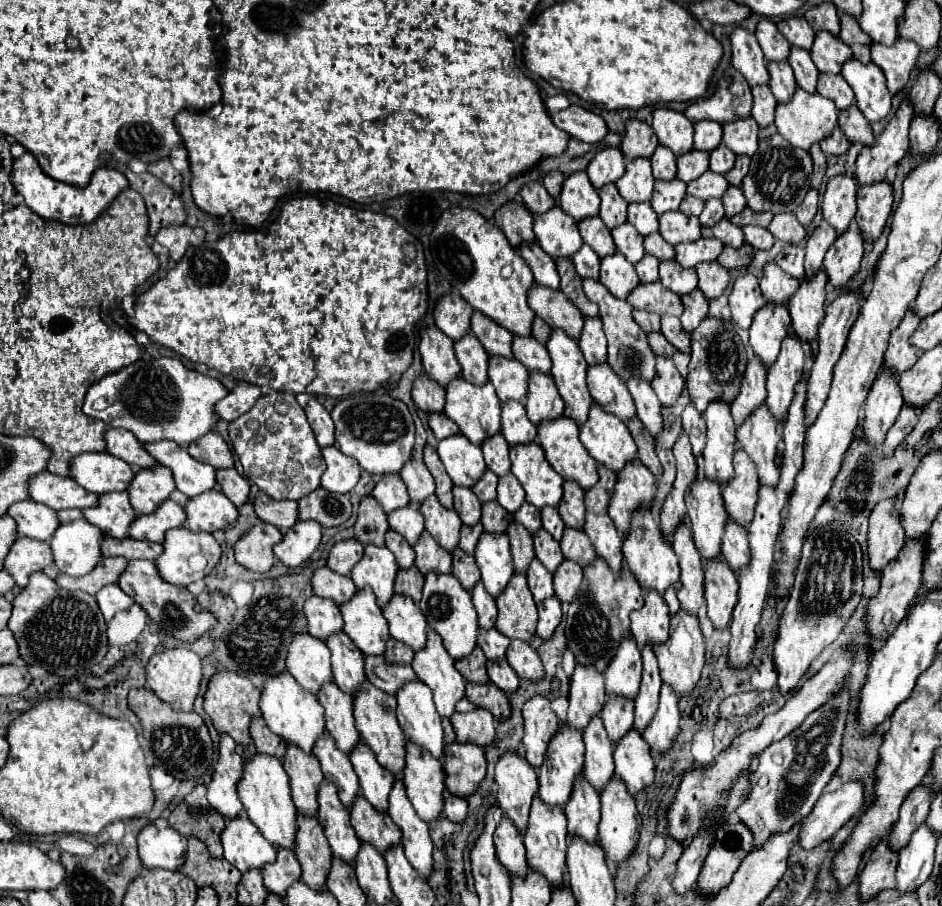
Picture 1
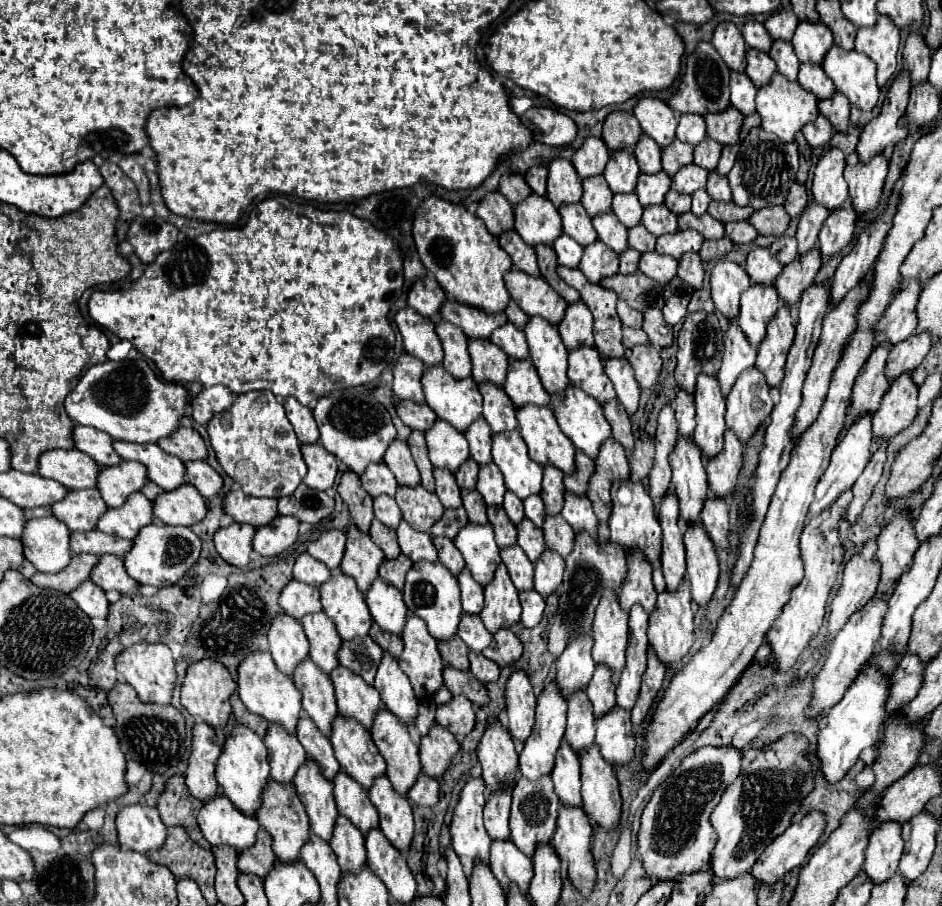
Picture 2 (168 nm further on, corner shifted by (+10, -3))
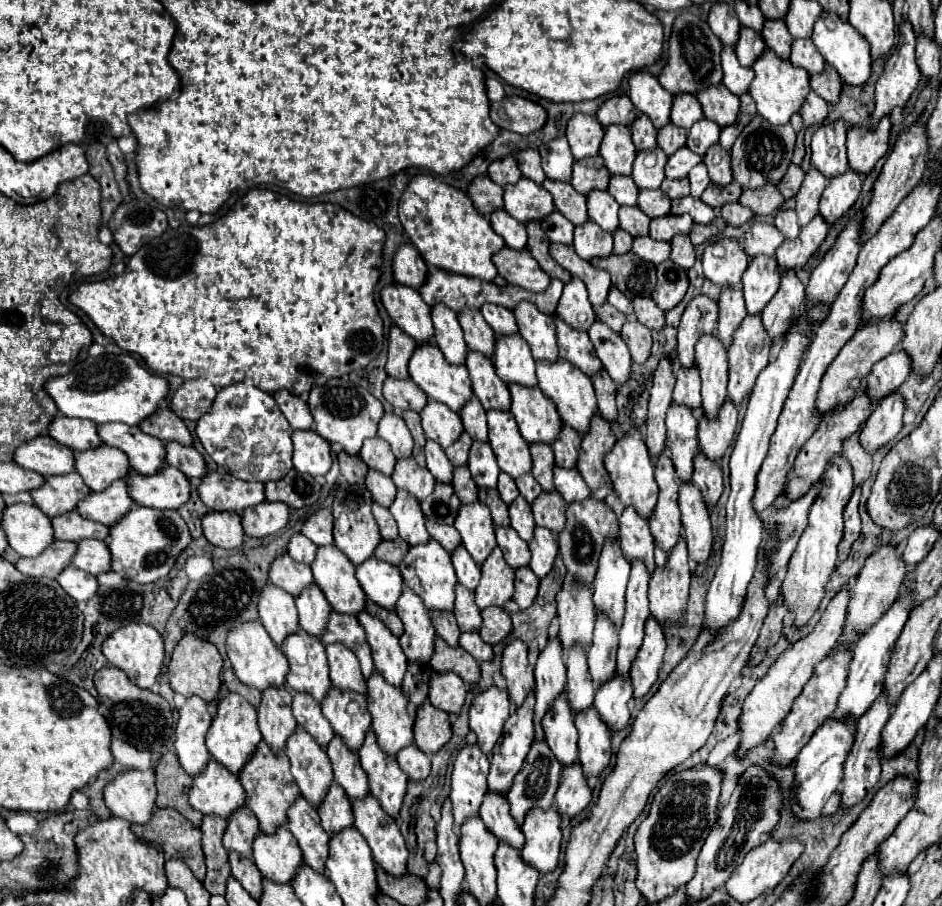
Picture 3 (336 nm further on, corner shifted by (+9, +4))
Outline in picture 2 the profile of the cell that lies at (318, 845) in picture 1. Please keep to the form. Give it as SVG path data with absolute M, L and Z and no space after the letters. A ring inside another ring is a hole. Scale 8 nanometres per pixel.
M272 778L266 782L266 792L262 792L262 808L258 808L256 812L256 820L272 836L272 850L278 860L288 862L300 856L300 848L306 844L306 838L310 836L310 824L292 782L282 784Z

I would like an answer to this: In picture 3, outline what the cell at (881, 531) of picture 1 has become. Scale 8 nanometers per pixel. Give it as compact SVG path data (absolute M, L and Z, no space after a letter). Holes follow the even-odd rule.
M843 587L827 605L821 621L815 625L815 629L801 641L797 641L795 645L791 645L767 671L767 675L755 685L753 693L745 699L745 705L743 705L743 713L741 713L741 743L739 743L739 755L745 755L751 747L763 743L773 727L783 719L787 717L793 701L801 695L805 683L809 681L815 665L831 651L831 647L835 647L837 639L841 637L843 633L843 627L845 627L845 621L847 621L847 605L849 605L849 587Z

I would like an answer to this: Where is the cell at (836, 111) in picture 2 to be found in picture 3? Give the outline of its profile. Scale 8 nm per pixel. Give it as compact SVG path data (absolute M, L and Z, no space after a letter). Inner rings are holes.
M827 65L821 75L811 77L811 89L819 97L829 101L829 105L835 105L839 101L839 97L841 97L843 83L839 81L839 75L835 73L835 69L831 69L831 65Z

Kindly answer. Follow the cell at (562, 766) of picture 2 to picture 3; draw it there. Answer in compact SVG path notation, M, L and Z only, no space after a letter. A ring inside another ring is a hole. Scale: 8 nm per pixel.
M557 697L547 717L543 719L543 729L547 733L547 745L563 767L575 765L577 751L577 729L573 725L573 713L567 709L567 697Z

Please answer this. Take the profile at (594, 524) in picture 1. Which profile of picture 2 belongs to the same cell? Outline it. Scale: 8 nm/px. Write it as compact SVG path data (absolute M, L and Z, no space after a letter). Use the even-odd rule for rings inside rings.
M574 492L564 494L564 508L562 508L562 518L578 532L586 530L592 536L598 534L598 518L592 512L592 504L586 496L574 496Z

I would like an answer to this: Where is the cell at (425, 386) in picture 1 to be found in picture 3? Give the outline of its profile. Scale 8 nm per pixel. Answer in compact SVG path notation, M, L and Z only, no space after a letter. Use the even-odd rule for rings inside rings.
M397 325L391 327L389 333L389 351L387 351L387 375L395 377L395 379L409 379L409 359L415 351L417 343L407 337L401 329L397 329Z

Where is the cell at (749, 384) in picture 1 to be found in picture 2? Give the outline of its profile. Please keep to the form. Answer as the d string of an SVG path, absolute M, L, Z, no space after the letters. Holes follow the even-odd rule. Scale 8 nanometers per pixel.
M730 322L730 328L724 334L724 354L722 354L722 368L718 370L718 380L722 392L728 394L734 386L740 372L752 368L756 362L756 350L746 340L746 334L738 328L736 322Z

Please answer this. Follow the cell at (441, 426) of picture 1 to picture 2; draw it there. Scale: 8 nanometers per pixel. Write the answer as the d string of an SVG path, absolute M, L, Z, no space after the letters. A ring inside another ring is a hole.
M400 400L396 404L396 412L406 426L410 426L412 430L420 430L420 432L426 432L436 420L436 414L424 402Z

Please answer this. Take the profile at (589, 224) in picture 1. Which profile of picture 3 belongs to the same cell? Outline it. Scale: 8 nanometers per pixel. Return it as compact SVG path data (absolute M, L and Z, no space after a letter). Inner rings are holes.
M545 181L543 187L553 195L555 207L561 215L565 215L575 227L589 221L587 215L587 201L581 193L577 193L569 183L561 181Z

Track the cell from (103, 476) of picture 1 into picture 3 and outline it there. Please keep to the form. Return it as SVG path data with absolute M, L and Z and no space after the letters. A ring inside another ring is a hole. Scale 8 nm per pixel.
M41 435L15 451L15 463L45 477L67 475L75 471L75 451L47 435Z

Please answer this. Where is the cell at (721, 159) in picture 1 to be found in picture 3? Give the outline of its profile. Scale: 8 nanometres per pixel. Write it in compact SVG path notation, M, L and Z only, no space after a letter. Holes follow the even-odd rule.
M707 119L697 121L697 123L689 129L687 147L689 147L693 153L705 155L707 149L719 141L719 133L721 133L721 127L715 125L713 121L707 121Z

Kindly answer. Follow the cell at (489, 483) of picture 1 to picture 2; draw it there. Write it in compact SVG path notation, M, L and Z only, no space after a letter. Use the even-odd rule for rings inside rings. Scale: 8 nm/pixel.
M470 458L470 460L466 460L466 464L462 464L462 468L458 468L458 474L454 474L454 476L456 476L456 482L460 488L472 490L478 480L478 464Z

